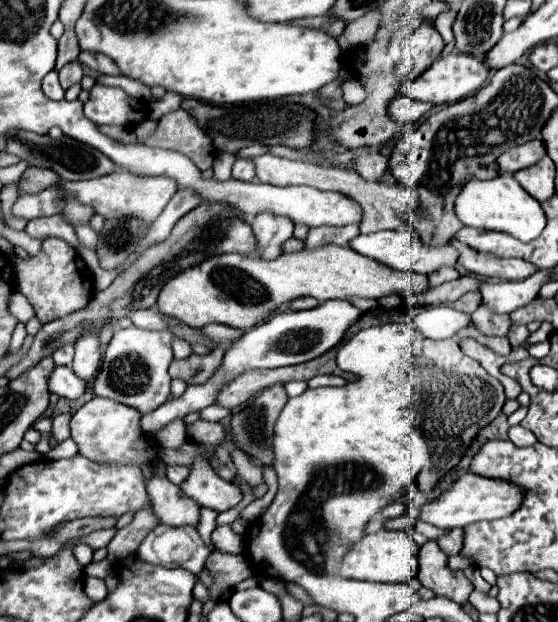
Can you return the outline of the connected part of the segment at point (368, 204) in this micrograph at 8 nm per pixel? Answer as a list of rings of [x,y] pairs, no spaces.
[[[260,155],[260,157],[250,157],[250,161],[256,167],[256,179],[262,183],[270,185],[310,185],[322,191],[340,191],[354,201],[360,203],[364,217],[360,223],[362,233],[372,233],[380,229],[396,229],[402,231],[410,227],[410,209],[418,207],[418,197],[414,189],[408,189],[406,185],[386,185],[386,183],[370,183],[364,181],[356,171],[344,171],[344,169],[334,169],[334,167],[320,167],[312,163],[302,163],[302,161],[290,161],[282,159],[276,155]]]

